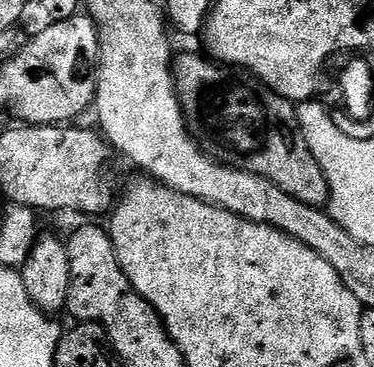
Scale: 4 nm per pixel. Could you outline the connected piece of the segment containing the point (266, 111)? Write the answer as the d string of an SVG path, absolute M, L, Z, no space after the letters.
M184 54L175 59L176 94L180 97L180 106L189 123L208 122L208 130L212 138L229 154L235 165L242 170L249 170L282 188L294 200L302 200L302 204L327 207L330 197L328 181L310 148L306 144L306 136L302 136L302 128L298 124L296 106L287 98L278 96L266 83L239 68L217 64L211 57L200 54Z

